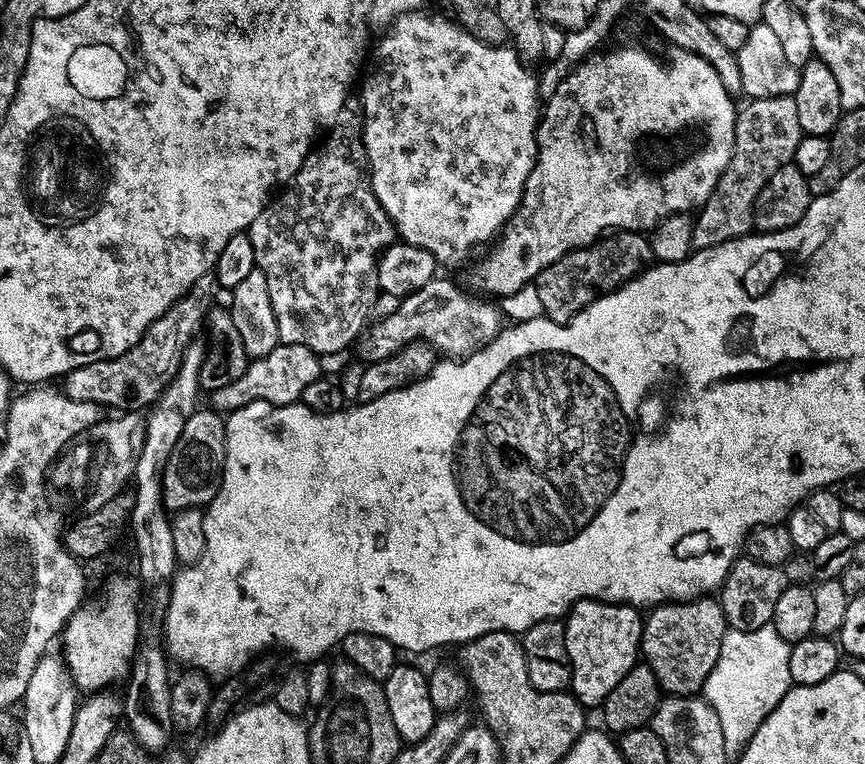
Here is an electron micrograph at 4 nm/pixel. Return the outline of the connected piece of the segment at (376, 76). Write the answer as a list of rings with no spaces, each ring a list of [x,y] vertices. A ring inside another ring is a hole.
[[[417,10],[402,14],[381,35],[385,36],[377,44],[375,41],[358,84],[358,89],[360,88],[358,99],[364,118],[364,149],[368,159],[368,174],[382,210],[386,210],[403,243],[428,250],[436,259],[437,265],[444,266],[444,264],[460,264],[475,248],[483,249],[491,245],[500,235],[505,222],[514,214],[522,198],[526,178],[530,178],[530,170],[536,161],[536,125],[540,122],[542,99],[537,84],[537,73],[535,71],[532,73],[528,69],[531,67],[521,60],[515,48],[507,43],[482,42],[457,24],[455,19],[448,17],[447,20],[444,16],[435,16],[432,12],[424,11]]]

